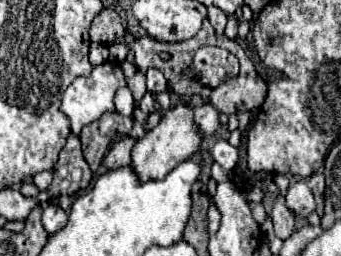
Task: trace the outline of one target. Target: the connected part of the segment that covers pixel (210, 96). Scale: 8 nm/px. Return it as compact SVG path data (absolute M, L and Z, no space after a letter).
M204 20L202 30L200 30L190 42L192 42L190 50L196 50L196 48L200 48L200 46L204 46L204 44L216 44L216 46L220 46L220 48L226 48L226 50L232 52L232 54L238 54L240 72L238 72L238 78L230 78L230 80L226 80L226 82L222 82L222 86L218 86L218 88L198 86L198 84L192 82L194 78L190 78L190 76L180 76L182 80L176 82L176 84L170 84L170 86L172 86L178 94L182 94L182 98L192 98L194 94L204 96L206 102L214 104L214 106L218 108L218 112L224 112L224 114L238 114L238 112L254 110L254 108L260 108L260 106L262 106L262 102L264 102L264 98L266 98L266 84L264 84L264 80L260 80L260 78L256 76L256 70L254 70L252 60L246 56L246 52L242 50L242 46L240 46L236 40L230 40L230 38L226 38L226 36L222 36L222 38L214 36L214 28L210 26L208 20Z

